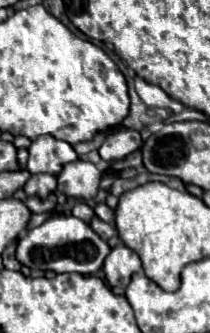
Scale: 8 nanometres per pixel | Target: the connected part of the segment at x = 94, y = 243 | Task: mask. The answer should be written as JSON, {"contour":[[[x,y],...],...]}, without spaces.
{"contour":[[[76,216],[48,218],[42,226],[26,232],[18,240],[16,256],[30,270],[52,270],[52,272],[78,272],[94,274],[102,268],[104,258],[110,254],[108,242],[104,242],[86,222]]]}

